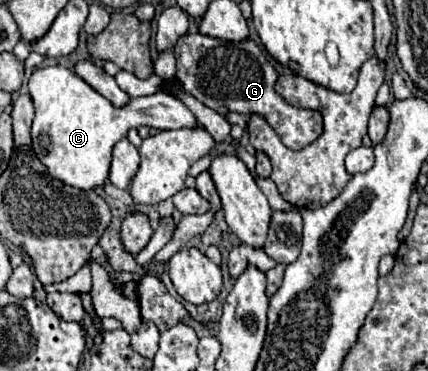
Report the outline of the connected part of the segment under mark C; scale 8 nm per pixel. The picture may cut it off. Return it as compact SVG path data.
M63 66L37 68L29 78L29 94L35 104L31 136L37 158L47 166L49 176L79 190L93 190L105 184L109 176L111 150L129 128L151 126L155 130L173 130L201 126L195 114L181 100L165 92L133 98L125 108L115 108L85 80Z

